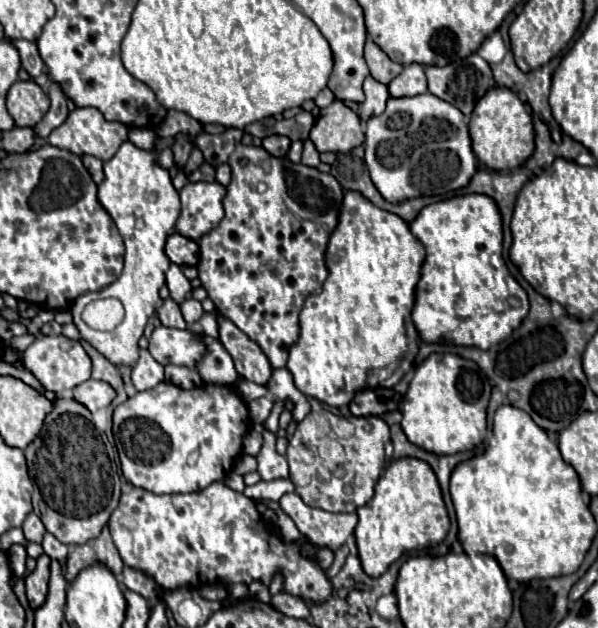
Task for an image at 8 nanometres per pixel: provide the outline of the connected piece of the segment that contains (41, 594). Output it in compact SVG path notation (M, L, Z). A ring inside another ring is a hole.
M40 555L40 559L36 561L36 571L26 575L26 595L28 595L28 603L32 607L32 611L36 611L38 607L44 605L46 601L46 593L48 593L48 567L50 567L50 557L48 555Z

